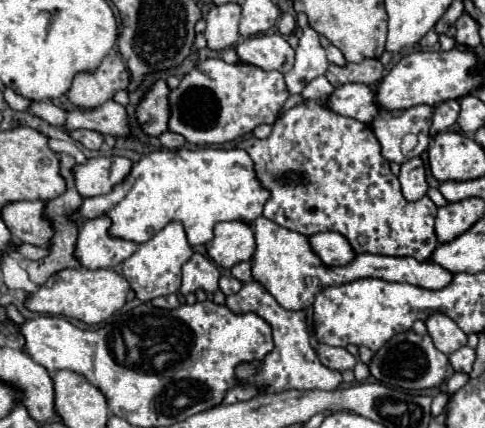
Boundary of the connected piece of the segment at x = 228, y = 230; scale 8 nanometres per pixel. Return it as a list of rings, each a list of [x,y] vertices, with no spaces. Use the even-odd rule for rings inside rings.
[[[243,221],[217,223],[213,239],[205,245],[207,255],[221,267],[231,269],[239,261],[249,261],[255,253],[253,229]]]

